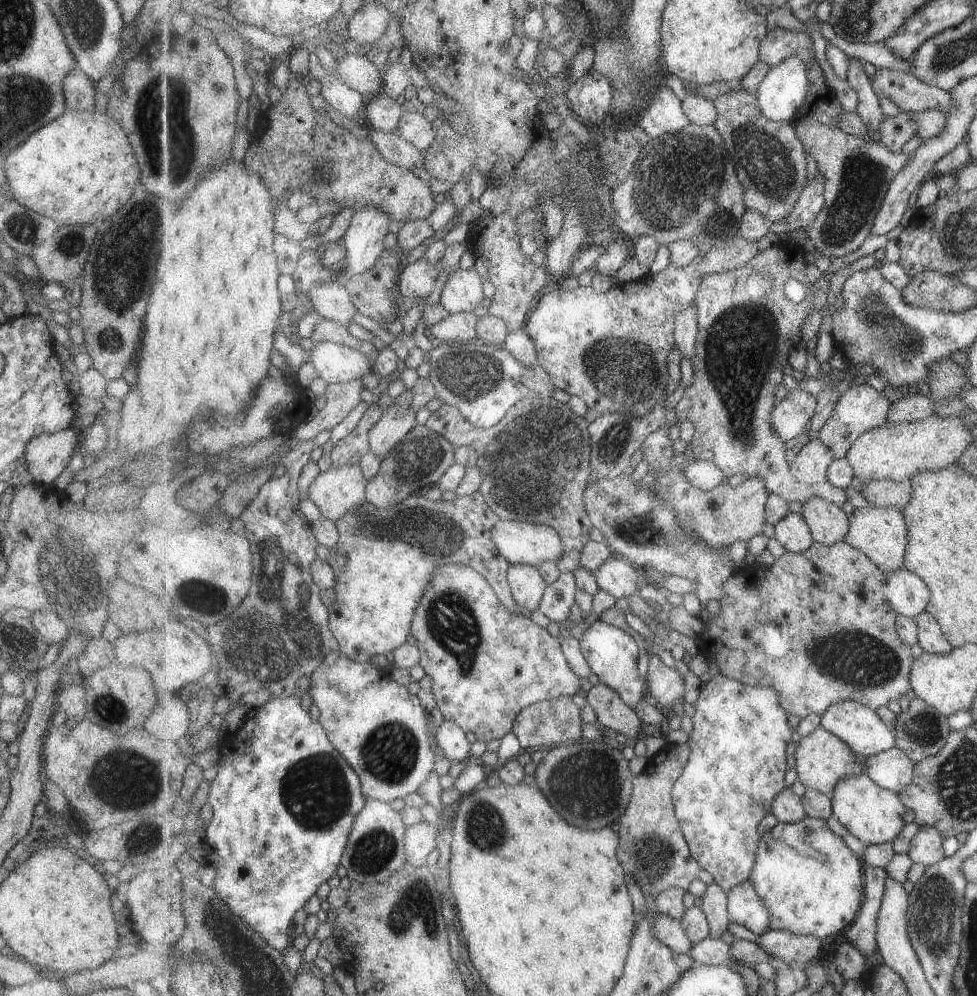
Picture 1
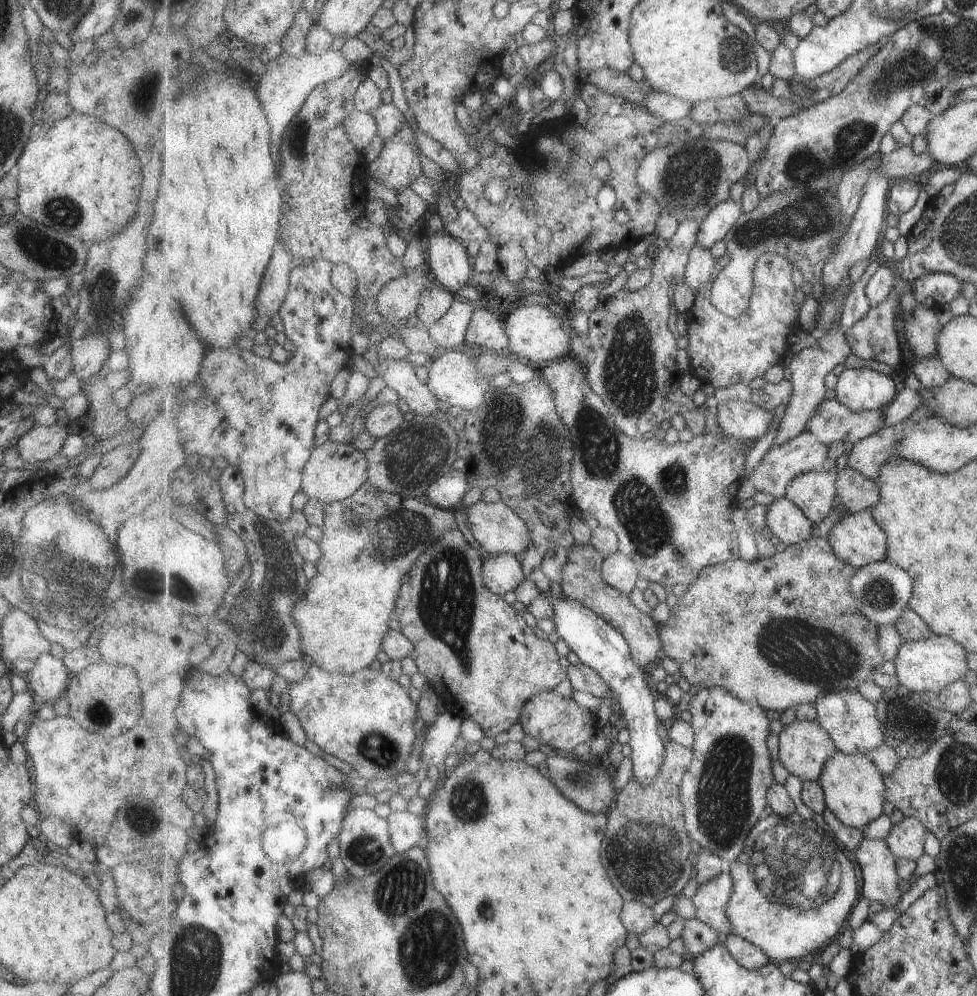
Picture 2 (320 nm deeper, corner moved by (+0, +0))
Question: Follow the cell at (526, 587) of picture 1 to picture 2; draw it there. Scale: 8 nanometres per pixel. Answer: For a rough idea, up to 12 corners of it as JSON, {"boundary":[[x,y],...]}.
{"boundary":[[515,554],[484,560],[485,586],[497,596],[527,578]]}

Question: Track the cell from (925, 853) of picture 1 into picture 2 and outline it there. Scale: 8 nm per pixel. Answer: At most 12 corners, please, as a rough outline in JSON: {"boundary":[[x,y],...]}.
{"boundary":[[904,817],[886,842],[897,859],[919,860],[928,829]]}

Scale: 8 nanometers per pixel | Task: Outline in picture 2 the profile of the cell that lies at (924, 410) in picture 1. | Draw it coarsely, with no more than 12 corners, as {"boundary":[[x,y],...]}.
{"boundary":[[836,397],[807,431],[855,446],[887,427],[885,407],[857,412]]}

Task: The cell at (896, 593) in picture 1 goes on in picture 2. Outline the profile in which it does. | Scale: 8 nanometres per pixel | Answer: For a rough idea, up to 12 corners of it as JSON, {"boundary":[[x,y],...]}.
{"boundary":[[888,561],[849,580],[861,613],[894,625],[910,606],[914,578]]}

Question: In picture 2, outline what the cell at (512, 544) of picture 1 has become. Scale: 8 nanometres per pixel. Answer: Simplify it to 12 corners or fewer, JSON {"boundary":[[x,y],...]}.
{"boundary":[[505,502],[466,508],[473,537],[489,555],[533,547],[529,526]]}

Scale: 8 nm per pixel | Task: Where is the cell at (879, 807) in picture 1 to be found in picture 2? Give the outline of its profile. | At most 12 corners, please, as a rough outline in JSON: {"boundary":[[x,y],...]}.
{"boundary":[[837,751],[819,782],[829,810],[864,830],[883,815],[884,776],[867,755]]}

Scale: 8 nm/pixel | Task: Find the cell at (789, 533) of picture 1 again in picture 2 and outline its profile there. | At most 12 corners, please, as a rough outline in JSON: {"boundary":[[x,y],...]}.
{"boundary":[[791,499],[767,505],[767,525],[787,546],[811,539],[813,522]]}

